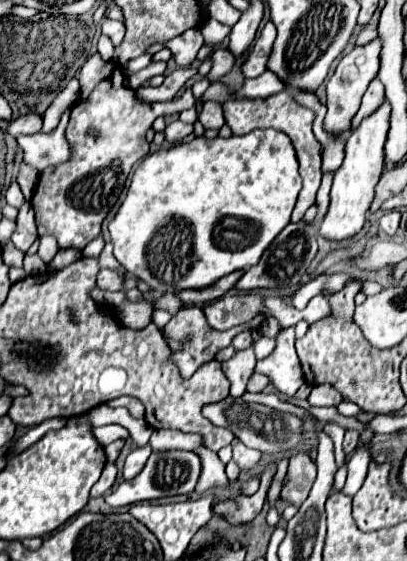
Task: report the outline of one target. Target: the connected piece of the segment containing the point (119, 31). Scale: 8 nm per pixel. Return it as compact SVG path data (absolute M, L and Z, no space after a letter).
M105 18L103 24L101 24L101 30L103 30L103 34L107 34L113 40L115 46L119 46L121 40L123 40L123 36L125 36L125 24L119 22L119 20Z

